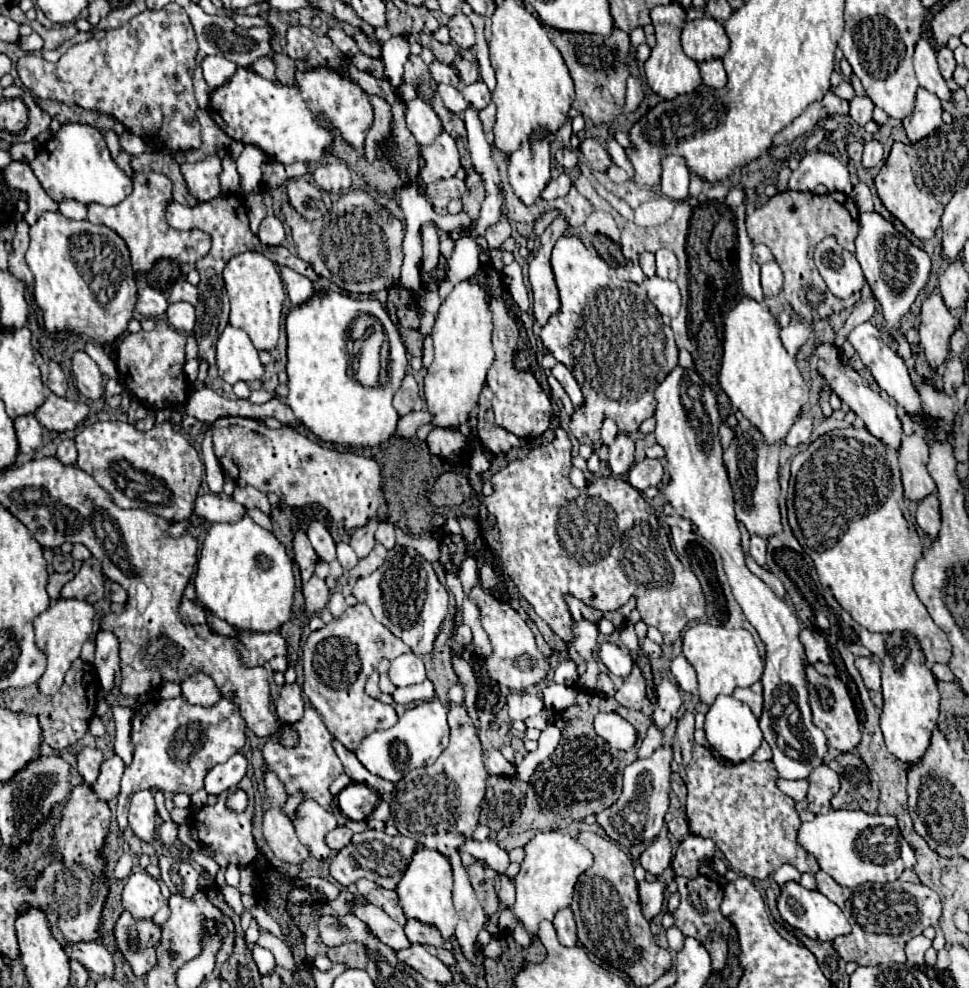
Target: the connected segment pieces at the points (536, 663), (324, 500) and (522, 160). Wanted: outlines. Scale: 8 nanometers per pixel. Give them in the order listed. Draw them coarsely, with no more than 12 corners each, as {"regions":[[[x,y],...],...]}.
{"regions":[[[484,593],[480,609],[492,643],[490,677],[512,691],[542,683],[550,663],[526,621]],[[218,417],[214,455],[236,487],[316,503],[336,529],[376,515],[374,459],[290,427]],[[534,133],[510,155],[508,177],[524,205],[550,183],[550,143]]]}

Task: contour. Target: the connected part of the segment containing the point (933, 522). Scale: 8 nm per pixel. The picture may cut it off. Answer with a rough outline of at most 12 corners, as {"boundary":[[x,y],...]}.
{"boundary":[[938,497],[918,503],[916,521],[930,539],[940,527]]}

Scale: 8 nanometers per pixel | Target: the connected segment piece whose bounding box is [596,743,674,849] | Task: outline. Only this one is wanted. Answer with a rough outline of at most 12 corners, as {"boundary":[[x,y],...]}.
{"boundary":[[672,745],[624,769],[620,799],[596,815],[622,849],[664,827]]}

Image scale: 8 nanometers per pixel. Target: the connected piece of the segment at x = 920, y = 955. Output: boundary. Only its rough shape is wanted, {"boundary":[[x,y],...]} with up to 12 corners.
{"boundary":[[924,935],[912,937],[904,951],[910,965],[922,965],[932,945]]}

